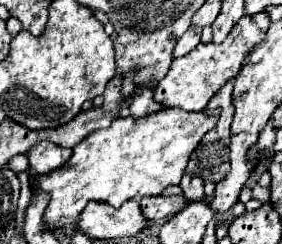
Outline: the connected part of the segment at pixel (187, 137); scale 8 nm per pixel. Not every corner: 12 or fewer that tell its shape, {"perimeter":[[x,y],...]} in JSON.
{"perimeter":[[162,108],[88,134],[58,170],[44,222],[180,184],[216,114]]}

